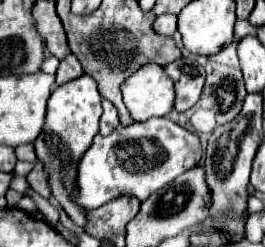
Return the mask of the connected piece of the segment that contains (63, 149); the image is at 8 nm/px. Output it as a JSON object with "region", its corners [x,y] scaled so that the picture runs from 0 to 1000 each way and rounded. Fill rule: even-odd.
{"region":[[[309,300],[302,316],[279,316],[272,332],[249,332],[242,348],[204,356],[181,405],[174,502],[128,575],[136,632],[166,656],[189,704],[196,794],[226,818],[226,834],[257,858],[257,874],[294,915],[325,907],[325,858],[264,810],[264,777],[279,769],[279,737],[287,737],[287,664],[302,632],[340,599],[347,559],[370,534],[370,486],[385,462],[377,413],[385,397],[377,397],[377,372],[362,364],[362,332],[355,316],[332,316],[332,300]]]}

